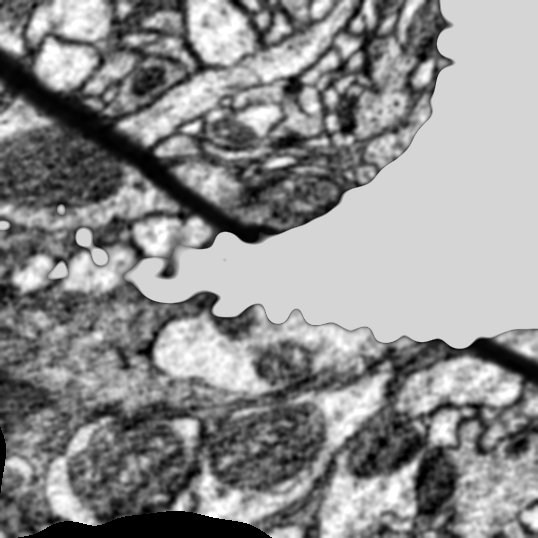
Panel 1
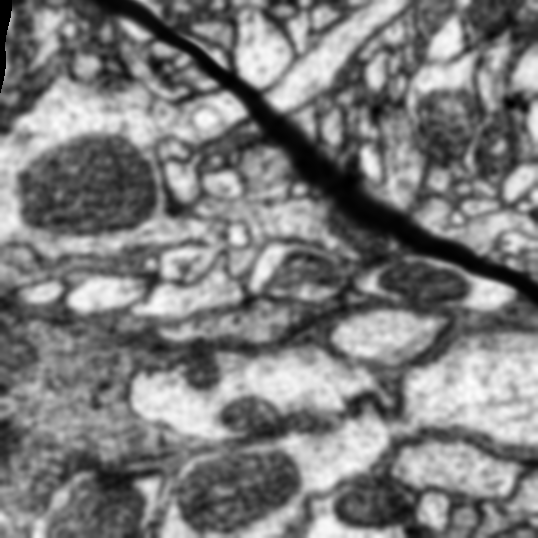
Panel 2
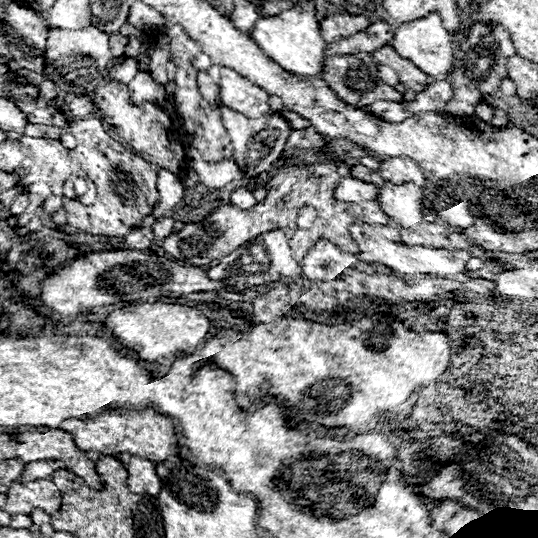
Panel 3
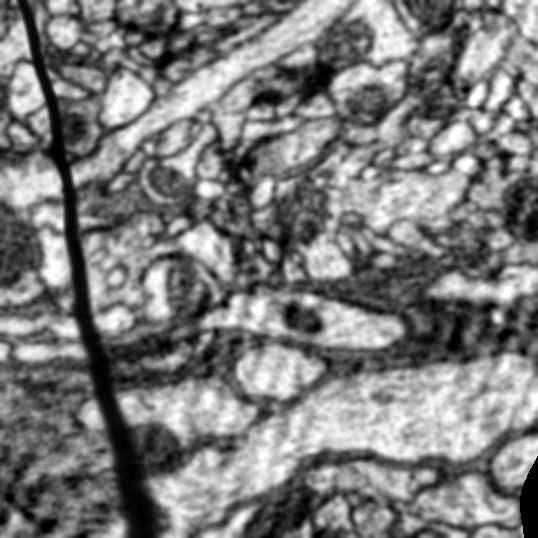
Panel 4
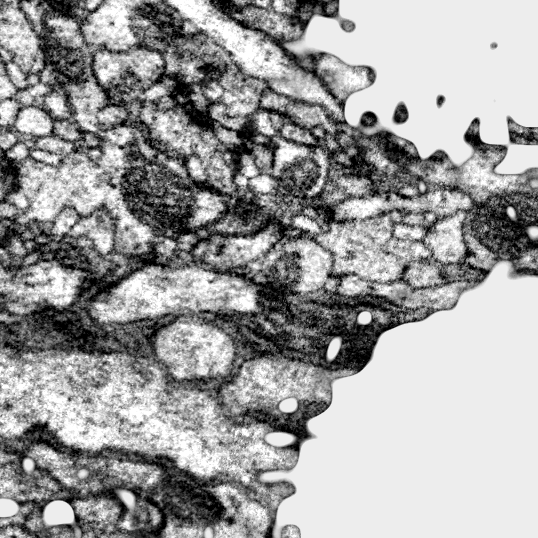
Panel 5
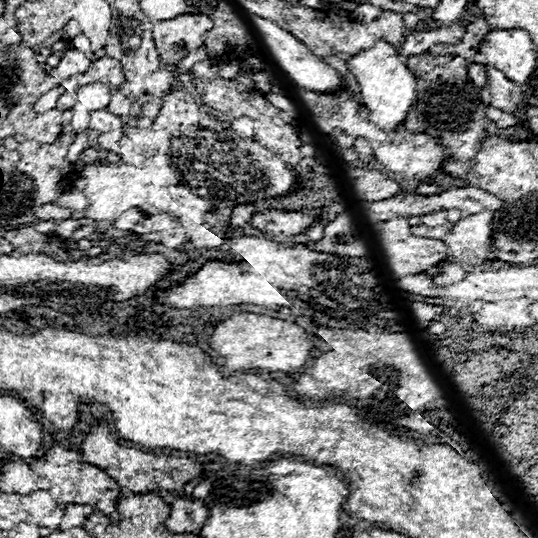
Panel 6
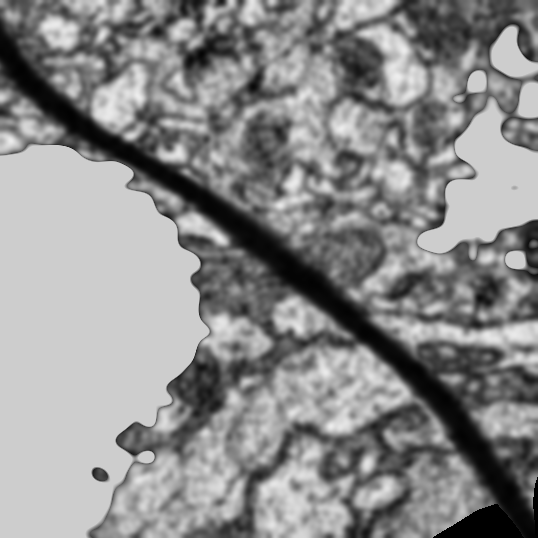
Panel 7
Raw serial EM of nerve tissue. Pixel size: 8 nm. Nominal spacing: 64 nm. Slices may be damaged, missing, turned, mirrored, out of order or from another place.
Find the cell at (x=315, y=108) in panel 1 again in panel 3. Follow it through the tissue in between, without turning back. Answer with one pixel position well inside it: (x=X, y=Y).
(x=259, y=146)

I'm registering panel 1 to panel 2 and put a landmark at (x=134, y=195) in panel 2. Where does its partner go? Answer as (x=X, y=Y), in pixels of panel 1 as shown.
(x=99, y=168)

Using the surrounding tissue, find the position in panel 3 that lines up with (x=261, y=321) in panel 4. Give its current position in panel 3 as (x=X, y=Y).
(x=178, y=285)

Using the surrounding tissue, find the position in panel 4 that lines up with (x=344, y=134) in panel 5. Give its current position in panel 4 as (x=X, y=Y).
(x=126, y=153)

